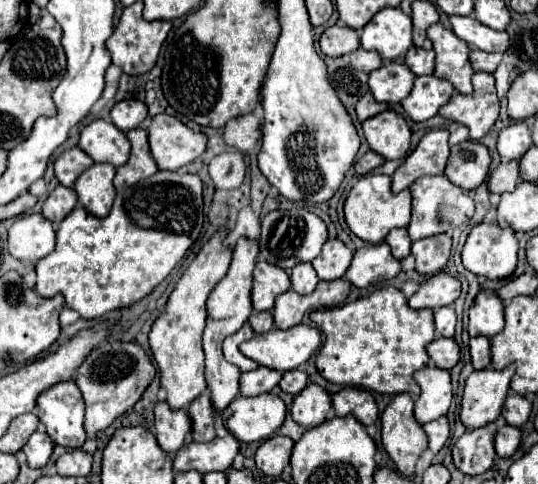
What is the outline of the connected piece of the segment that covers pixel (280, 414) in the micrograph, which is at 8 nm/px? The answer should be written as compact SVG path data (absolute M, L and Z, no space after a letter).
M274 393L258 397L236 397L222 411L222 421L226 429L242 443L264 441L272 437L274 431L282 427L284 419L286 405Z

